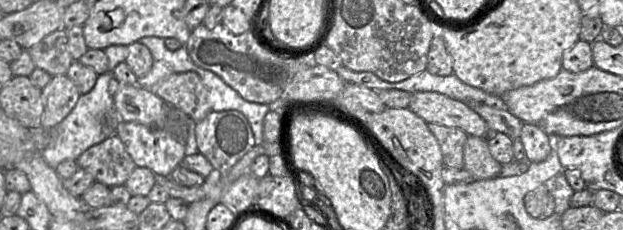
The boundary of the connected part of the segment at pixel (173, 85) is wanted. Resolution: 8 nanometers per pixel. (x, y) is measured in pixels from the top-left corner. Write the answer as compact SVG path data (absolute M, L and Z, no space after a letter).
M195 72L170 75L148 90L176 110L186 114L192 124L200 122L211 112L208 103L208 89Z

